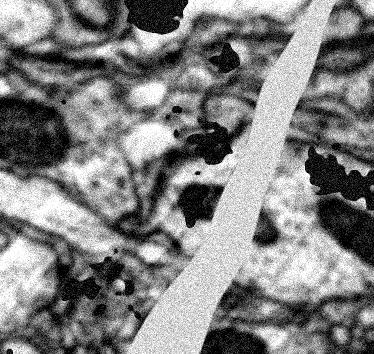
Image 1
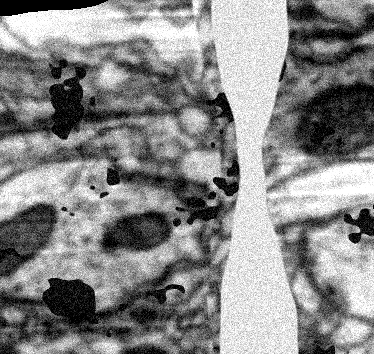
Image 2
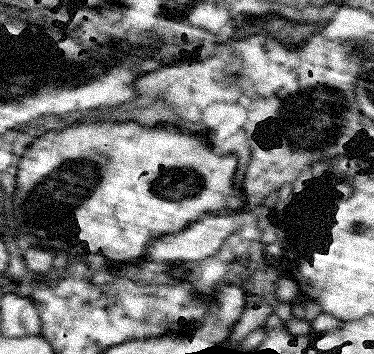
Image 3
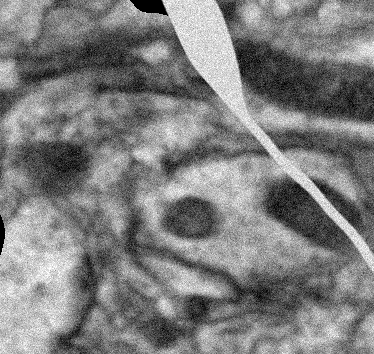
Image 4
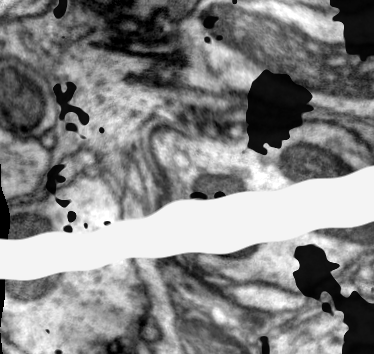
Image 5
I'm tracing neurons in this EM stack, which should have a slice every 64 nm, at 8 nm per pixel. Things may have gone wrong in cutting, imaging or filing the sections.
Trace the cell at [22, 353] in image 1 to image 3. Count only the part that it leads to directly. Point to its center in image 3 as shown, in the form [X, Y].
[323, 323]

